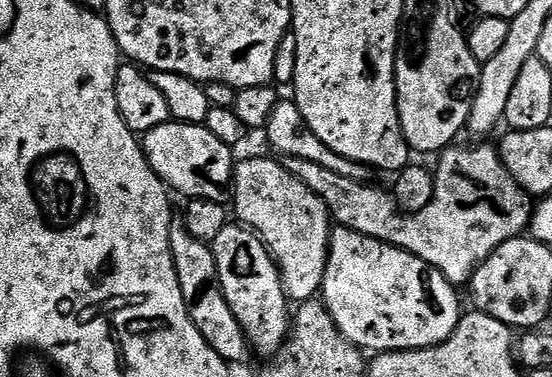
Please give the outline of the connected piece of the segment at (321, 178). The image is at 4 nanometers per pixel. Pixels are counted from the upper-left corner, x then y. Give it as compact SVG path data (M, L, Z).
M487 142L476 144L479 144L476 148L452 146L446 149L438 157L440 160L439 168L437 167L435 193L429 206L425 206L425 210L406 214L396 207L392 193L388 189L386 192L383 188L374 188L374 183L345 178L345 174L333 174L333 170L328 170L325 166L317 166L317 162L305 162L301 158L284 156L281 162L285 170L289 170L289 174L305 182L305 186L309 186L309 190L313 190L313 194L321 198L321 202L331 214L332 221L338 227L348 228L357 234L365 234L369 238L377 238L381 242L391 244L394 248L405 250L421 258L421 262L441 270L441 274L450 284L462 286L470 281L477 266L485 262L485 258L489 258L489 254L493 254L493 250L497 250L501 242L511 240L514 236L524 235L528 231L533 211L533 204L527 193L519 187L519 183L511 177L509 170L503 165L503 157L500 156L498 147L491 145L490 148Z

